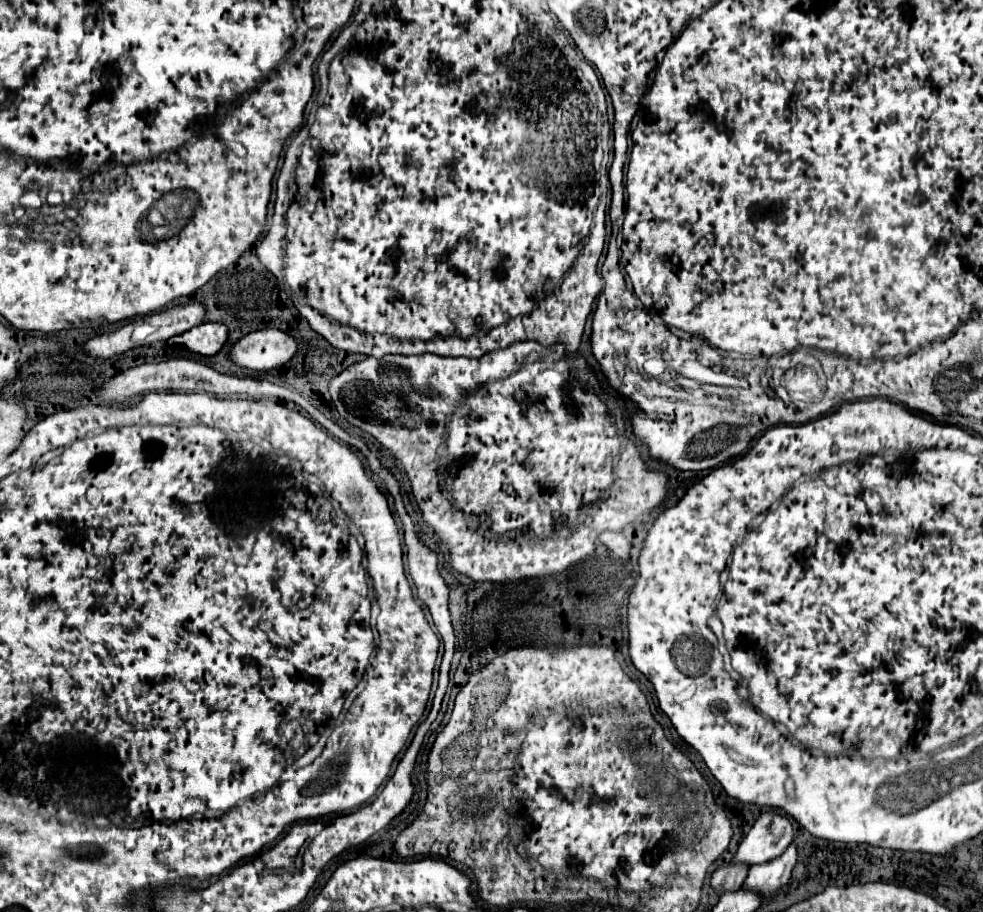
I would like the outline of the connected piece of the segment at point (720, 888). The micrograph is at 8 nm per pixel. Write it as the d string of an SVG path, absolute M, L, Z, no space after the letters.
M726 863L712 873L712 887L718 893L738 889L748 877L748 869L750 869L748 863Z

